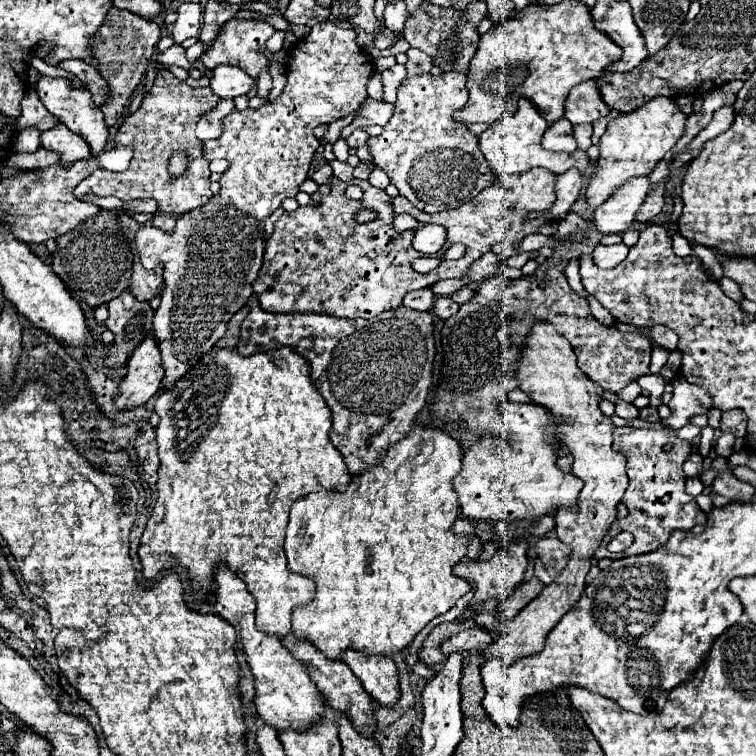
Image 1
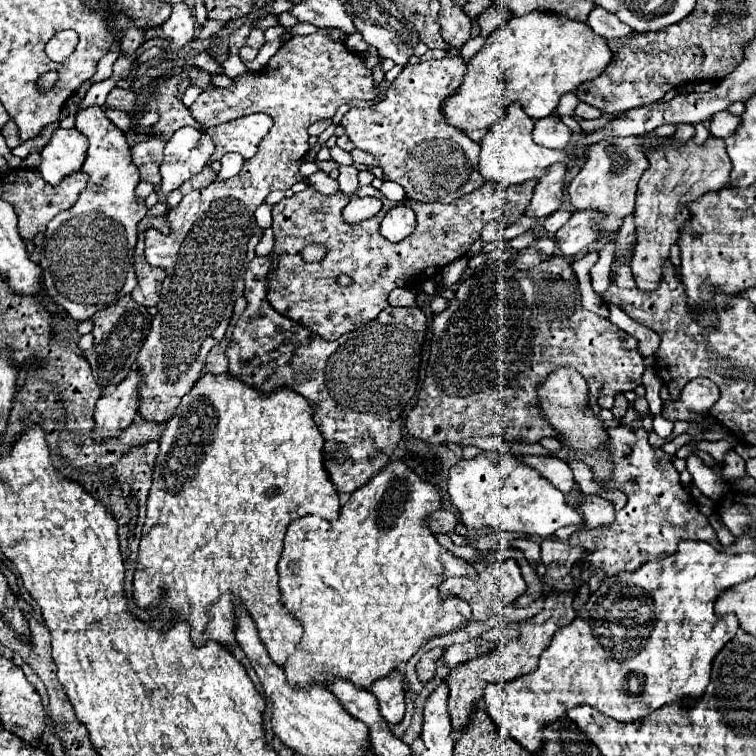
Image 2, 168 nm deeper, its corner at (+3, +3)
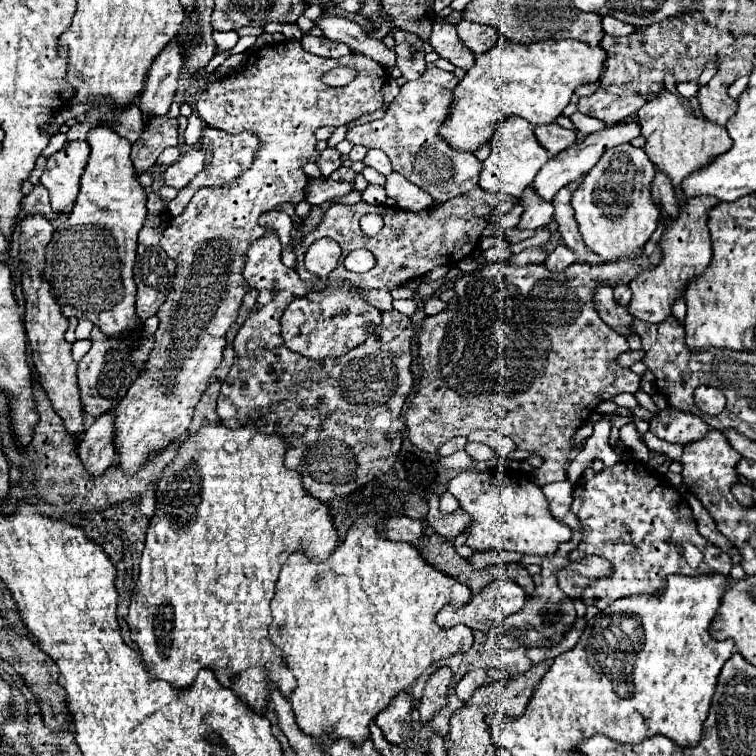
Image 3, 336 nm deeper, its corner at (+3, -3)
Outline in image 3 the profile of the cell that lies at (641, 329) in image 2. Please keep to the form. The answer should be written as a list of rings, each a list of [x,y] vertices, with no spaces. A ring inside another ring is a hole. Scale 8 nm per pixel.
[[[636,350],[636,352],[624,352],[618,356],[618,364],[622,364],[622,368],[630,368],[634,362],[642,360],[644,358],[644,352],[642,350]]]

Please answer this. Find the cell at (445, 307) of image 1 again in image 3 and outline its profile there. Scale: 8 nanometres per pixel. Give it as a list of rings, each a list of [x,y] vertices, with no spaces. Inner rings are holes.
[[[430,296],[428,300],[426,300],[426,304],[424,304],[424,312],[426,312],[426,316],[430,316],[430,314],[438,314],[438,312],[442,312],[446,308],[446,304],[438,298],[438,296]]]

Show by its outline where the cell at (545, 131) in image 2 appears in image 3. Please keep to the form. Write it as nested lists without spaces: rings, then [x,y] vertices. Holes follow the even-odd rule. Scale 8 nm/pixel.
[[[546,124],[546,126],[538,126],[536,130],[538,140],[544,144],[544,148],[550,152],[550,156],[556,156],[558,152],[570,148],[576,142],[576,132],[574,130],[566,130],[558,124]]]

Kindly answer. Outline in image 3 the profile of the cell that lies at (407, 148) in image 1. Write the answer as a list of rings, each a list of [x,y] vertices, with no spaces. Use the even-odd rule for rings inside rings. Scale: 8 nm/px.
[[[428,68],[424,76],[414,82],[406,82],[400,88],[400,94],[388,106],[384,118],[350,128],[346,138],[354,144],[386,152],[386,156],[392,160],[394,170],[412,184],[424,188],[436,202],[446,202],[460,194],[466,194],[468,190],[476,188],[482,162],[470,152],[450,148],[438,136],[438,126],[450,114],[456,84],[458,78],[452,72]]]

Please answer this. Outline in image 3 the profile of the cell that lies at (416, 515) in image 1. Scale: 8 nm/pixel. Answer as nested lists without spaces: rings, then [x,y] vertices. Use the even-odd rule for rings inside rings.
[[[364,516],[348,530],[346,540],[324,562],[310,562],[304,554],[294,554],[282,566],[276,594],[272,598],[272,624],[268,638],[282,650],[286,666],[292,670],[298,688],[290,696],[298,728],[312,736],[346,738],[354,746],[370,736],[370,722],[386,708],[392,698],[406,692],[434,662],[472,648],[474,636],[466,626],[452,630],[438,628],[434,622],[446,604],[460,608],[470,600],[470,590],[454,578],[438,572],[422,560],[420,552],[408,542],[380,538],[376,524],[380,516]]]

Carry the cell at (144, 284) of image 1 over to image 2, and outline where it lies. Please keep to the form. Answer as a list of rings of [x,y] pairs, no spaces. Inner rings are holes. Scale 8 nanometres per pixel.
[[[136,258],[134,268],[136,268],[136,276],[138,276],[138,286],[132,292],[132,298],[136,302],[140,302],[142,306],[156,306],[156,302],[160,298],[160,288],[162,288],[160,284],[166,276],[164,270],[152,270],[144,258]]]

